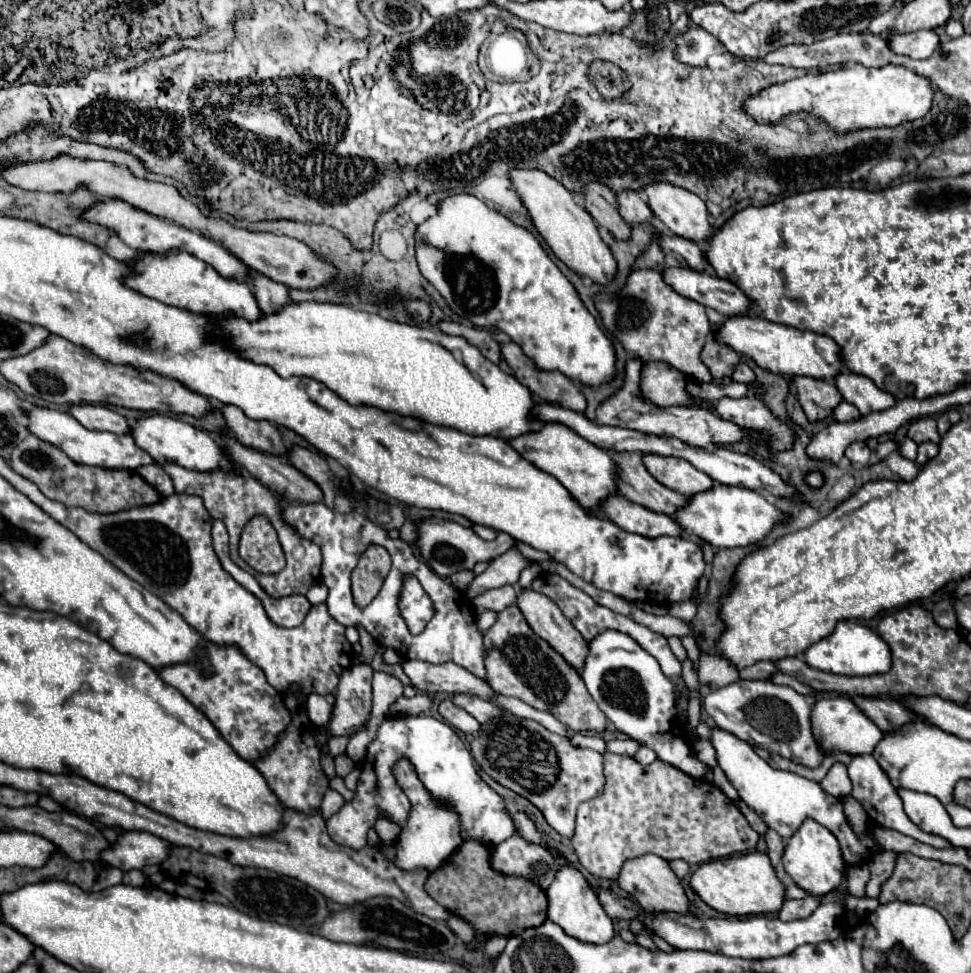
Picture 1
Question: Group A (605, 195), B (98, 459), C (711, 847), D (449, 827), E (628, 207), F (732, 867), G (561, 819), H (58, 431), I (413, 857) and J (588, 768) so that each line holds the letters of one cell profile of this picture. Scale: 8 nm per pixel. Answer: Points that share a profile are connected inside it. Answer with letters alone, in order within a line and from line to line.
A
B H
C
D I
E
F
G J

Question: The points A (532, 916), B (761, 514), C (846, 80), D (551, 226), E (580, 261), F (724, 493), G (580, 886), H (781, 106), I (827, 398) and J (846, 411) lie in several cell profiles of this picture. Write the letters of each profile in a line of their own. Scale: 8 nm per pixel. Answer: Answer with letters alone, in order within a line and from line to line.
A
B F
C H
D E
G
I
J

